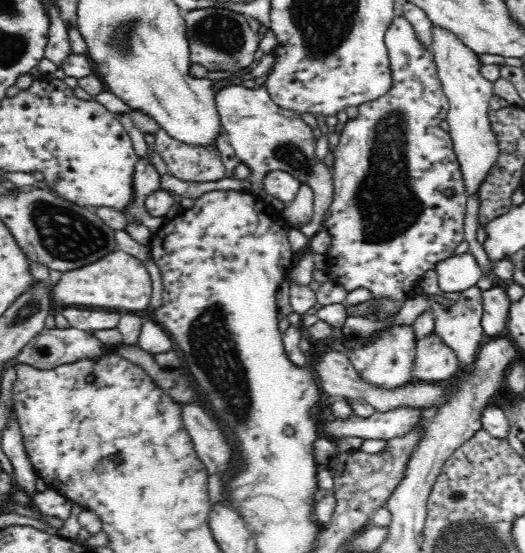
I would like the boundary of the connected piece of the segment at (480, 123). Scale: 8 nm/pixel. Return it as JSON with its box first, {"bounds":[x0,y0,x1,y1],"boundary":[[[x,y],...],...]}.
{"bounds":[431,26,499,195],"boundary":[[[432,26],[431,47],[437,74],[448,103],[447,122],[449,134],[454,144],[454,153],[458,156],[458,167],[468,195],[478,193],[487,173],[498,160],[499,143],[489,120],[490,98],[494,95],[493,83],[484,79],[480,73],[482,62],[454,33]]]}

